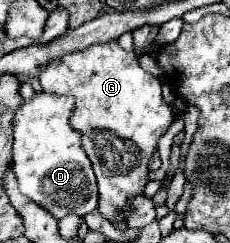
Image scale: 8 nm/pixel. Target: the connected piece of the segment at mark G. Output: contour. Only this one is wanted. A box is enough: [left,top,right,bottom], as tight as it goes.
[40,40,174,222]

